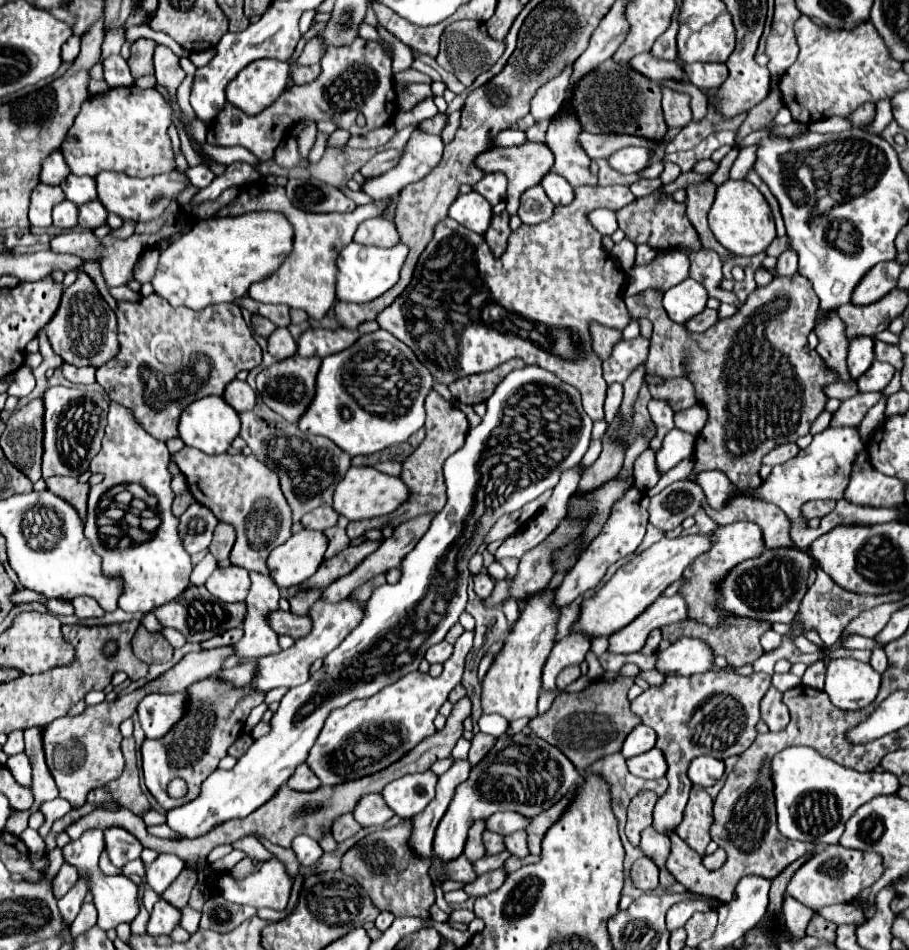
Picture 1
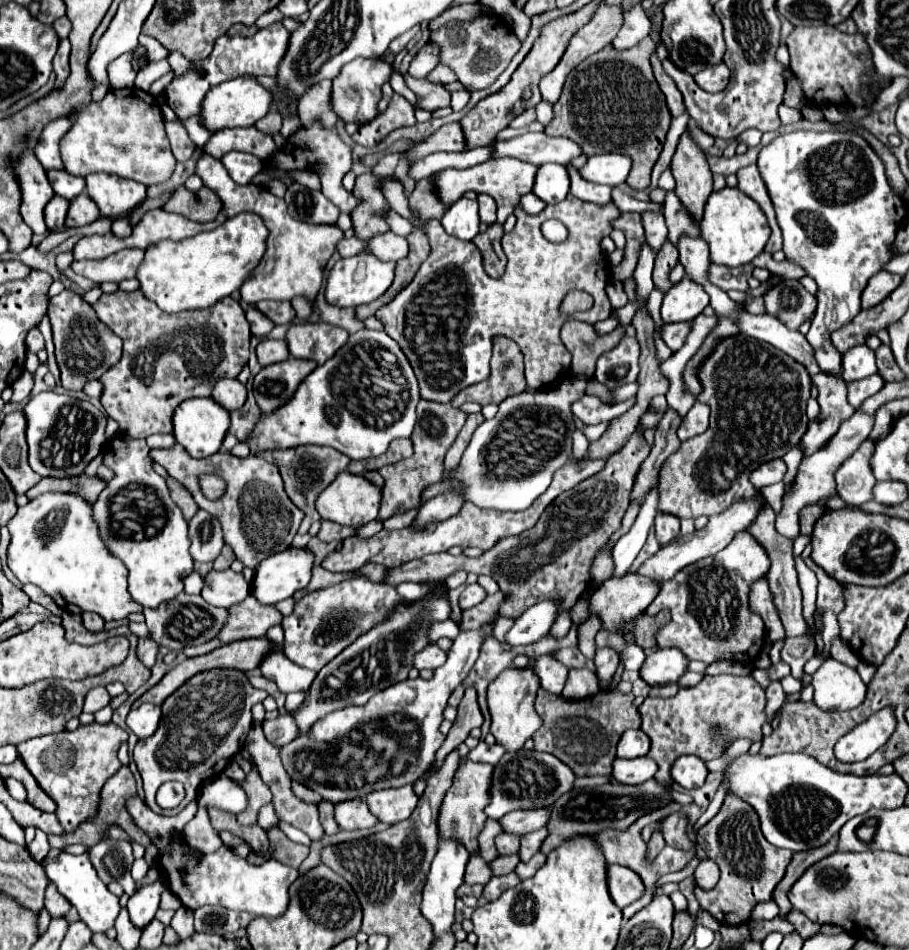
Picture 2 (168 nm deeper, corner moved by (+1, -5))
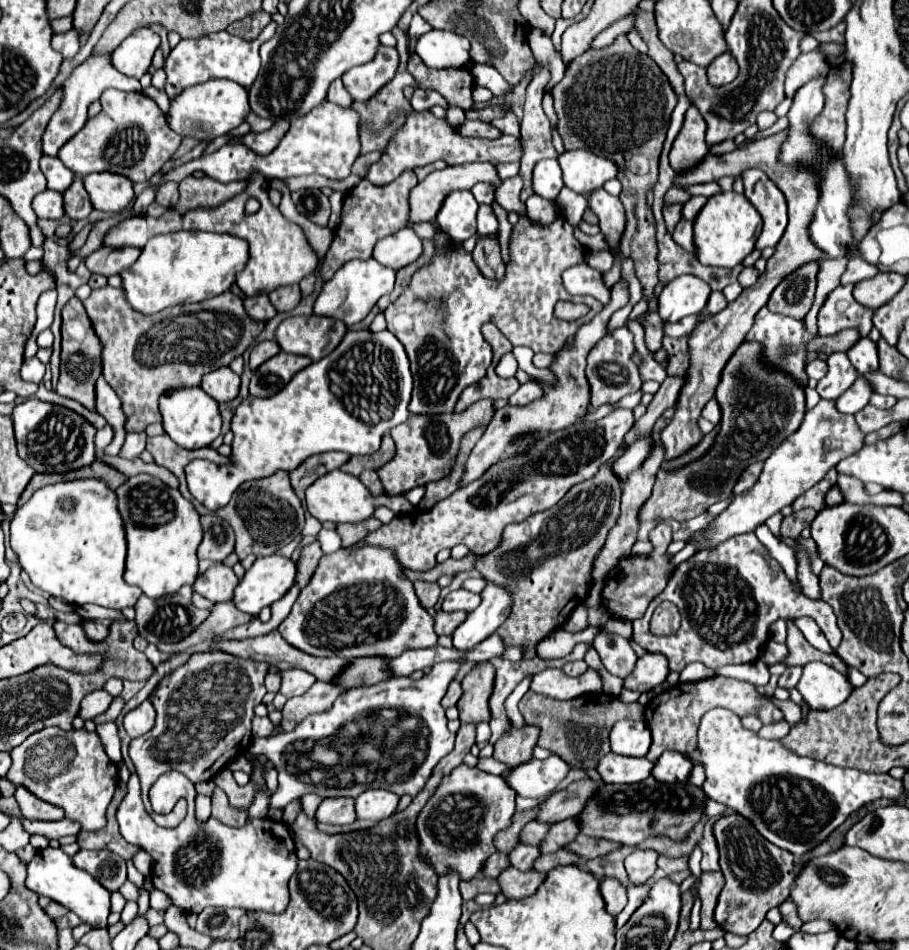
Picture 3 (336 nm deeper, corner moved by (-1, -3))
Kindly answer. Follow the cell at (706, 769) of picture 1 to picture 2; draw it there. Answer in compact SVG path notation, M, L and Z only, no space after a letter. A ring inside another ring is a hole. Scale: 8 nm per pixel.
M680 755L676 763L672 763L672 781L684 789L700 787L706 779L708 771L704 761L696 759L694 755Z

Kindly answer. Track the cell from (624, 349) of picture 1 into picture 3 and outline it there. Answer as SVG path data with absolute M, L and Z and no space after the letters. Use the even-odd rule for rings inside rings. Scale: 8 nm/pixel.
M620 327L614 333L602 337L602 341L598 341L594 345L594 349L588 355L588 367L586 367L586 377L590 381L590 409L594 411L604 403L616 403L622 397L640 391L640 375L638 375L638 365L632 361L634 357L634 337L628 331L628 327Z

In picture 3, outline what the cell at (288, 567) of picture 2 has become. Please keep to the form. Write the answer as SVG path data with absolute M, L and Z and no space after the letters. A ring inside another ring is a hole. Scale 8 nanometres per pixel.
M258 557L238 583L238 589L234 591L234 603L244 613L258 615L264 607L270 607L290 591L296 581L296 571L296 561L290 557Z

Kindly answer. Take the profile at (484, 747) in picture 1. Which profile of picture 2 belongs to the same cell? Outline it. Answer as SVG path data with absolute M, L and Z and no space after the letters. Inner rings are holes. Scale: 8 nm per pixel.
M466 761L458 767L458 771L454 775L454 783L446 791L442 805L440 805L440 815L438 815L440 839L454 839L456 843L466 847L470 857L478 853L476 837L480 835L480 831L484 829L484 823L488 819L484 815L484 807L488 805L488 783L492 783L492 765Z

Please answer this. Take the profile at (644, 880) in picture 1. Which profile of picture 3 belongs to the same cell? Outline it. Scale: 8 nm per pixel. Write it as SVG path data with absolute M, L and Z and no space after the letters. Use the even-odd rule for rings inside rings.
M604 877L600 881L600 891L606 901L606 911L610 915L618 915L626 907L626 901L628 901L626 887L620 881L616 881L614 877Z

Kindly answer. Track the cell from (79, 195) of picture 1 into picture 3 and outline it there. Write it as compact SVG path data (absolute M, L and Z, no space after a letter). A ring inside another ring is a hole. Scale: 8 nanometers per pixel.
M44 155L40 159L40 169L48 179L48 189L64 193L74 183L74 173L70 173L70 169L66 165L62 165L62 161L56 157Z

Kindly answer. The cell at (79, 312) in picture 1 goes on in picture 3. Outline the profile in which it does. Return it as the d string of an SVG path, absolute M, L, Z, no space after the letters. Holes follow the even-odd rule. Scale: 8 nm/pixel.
M72 297L62 309L62 363L60 381L56 387L58 395L80 401L84 407L94 409L94 385L102 375L102 343L90 323L90 317L78 297Z

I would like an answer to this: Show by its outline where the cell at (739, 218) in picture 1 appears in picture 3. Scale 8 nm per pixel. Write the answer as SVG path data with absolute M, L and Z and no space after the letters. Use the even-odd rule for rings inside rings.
M720 191L708 199L700 215L694 221L696 257L710 267L736 267L754 251L754 243L762 231L762 217L754 205L734 191Z

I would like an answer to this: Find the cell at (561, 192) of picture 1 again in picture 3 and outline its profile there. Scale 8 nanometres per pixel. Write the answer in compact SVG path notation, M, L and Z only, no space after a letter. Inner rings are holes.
M542 159L534 167L532 187L534 187L536 195L540 195L540 197L544 197L548 201L556 201L560 189L564 187L562 169L558 165L558 159Z

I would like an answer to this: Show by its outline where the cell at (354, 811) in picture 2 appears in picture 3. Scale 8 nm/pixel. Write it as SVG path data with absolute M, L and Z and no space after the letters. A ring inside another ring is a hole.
M348 797L324 799L322 805L316 811L316 819L320 823L330 823L330 825L350 825L350 823L354 823L356 821L354 799L348 799Z

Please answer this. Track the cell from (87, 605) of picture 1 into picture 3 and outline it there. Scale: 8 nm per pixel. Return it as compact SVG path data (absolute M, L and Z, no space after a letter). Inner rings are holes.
M84 621L84 631L86 631L88 639L92 639L92 641L102 641L108 637L108 627L104 627L96 621Z

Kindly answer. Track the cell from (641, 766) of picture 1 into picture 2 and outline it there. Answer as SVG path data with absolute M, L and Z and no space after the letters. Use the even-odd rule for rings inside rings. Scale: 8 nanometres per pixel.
M650 757L636 759L614 759L612 763L612 779L624 785L640 785L654 777L656 763Z

